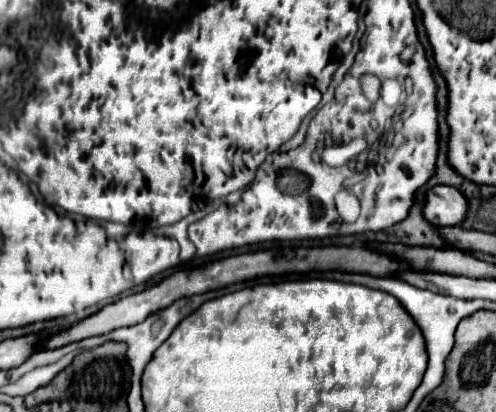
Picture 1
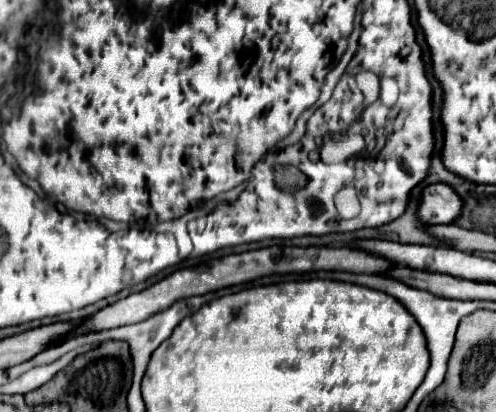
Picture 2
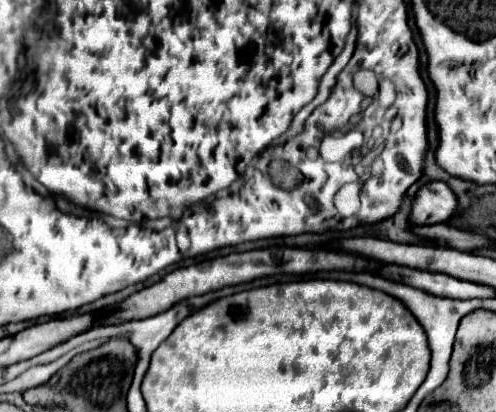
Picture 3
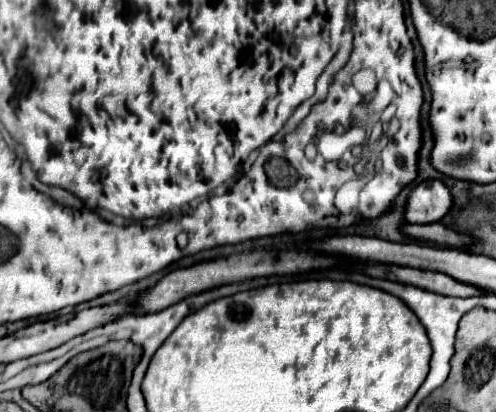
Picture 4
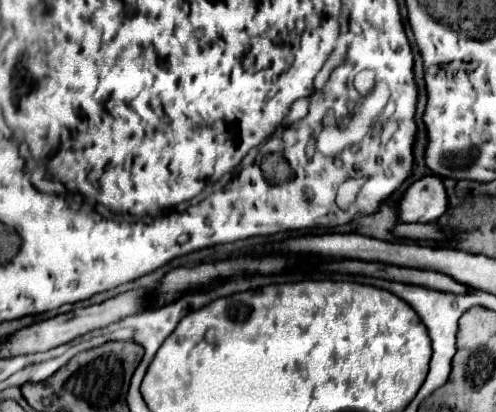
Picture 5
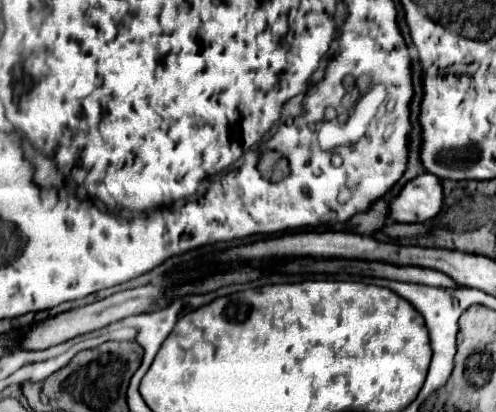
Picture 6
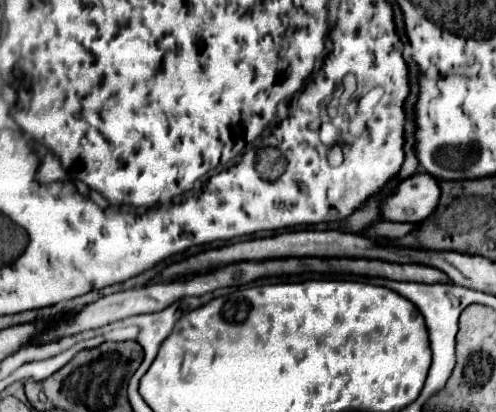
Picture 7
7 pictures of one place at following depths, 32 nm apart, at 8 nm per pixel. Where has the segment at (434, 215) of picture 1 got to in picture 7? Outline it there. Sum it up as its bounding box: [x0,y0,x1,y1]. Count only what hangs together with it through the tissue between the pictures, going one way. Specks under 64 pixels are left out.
[380,174,440,222]

